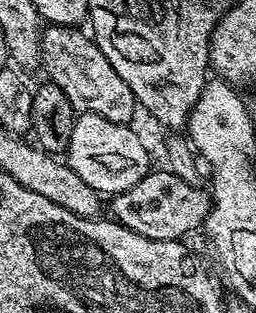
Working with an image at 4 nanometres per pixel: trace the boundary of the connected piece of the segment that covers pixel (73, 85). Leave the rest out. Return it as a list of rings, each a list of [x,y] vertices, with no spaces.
[[[49,25],[43,29],[42,33],[42,58],[40,61],[42,70],[48,74],[47,79],[59,86],[67,95],[68,100],[72,103],[75,113],[96,113],[101,117],[107,118],[110,122],[117,124],[127,124],[133,121],[135,110],[138,110],[138,103],[124,78],[112,69],[112,64],[108,58],[104,57],[104,52],[100,50],[95,41],[85,32],[80,32],[74,26],[67,25]]]

